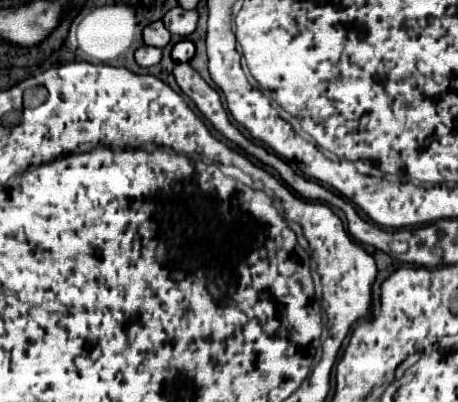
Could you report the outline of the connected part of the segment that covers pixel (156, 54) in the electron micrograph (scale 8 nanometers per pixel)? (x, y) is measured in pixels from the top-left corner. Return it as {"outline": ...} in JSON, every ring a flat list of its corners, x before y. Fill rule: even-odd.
{"outline":[[144,45,144,47,140,47,140,49,136,51,136,63,138,63,140,67,152,67,152,65,160,63,160,59,162,59,162,51,160,51,158,47,148,47,148,45]]}

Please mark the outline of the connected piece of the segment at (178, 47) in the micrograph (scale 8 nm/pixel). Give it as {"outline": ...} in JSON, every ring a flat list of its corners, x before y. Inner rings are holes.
{"outline":[[182,39,180,43,174,45,174,49,172,49,172,59,174,59,176,63,188,63,192,57,194,57,194,43,192,43,192,41]]}

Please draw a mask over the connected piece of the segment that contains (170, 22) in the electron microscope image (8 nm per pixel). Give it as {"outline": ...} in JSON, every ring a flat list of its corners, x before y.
{"outline":[[174,7,170,9,166,15,164,15,164,27,170,31,170,33,176,33,176,35,190,35,194,29,196,29,196,21,198,21,198,13,192,9,192,11,186,11,182,7]]}

